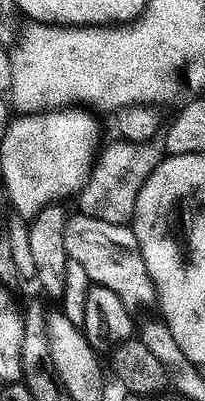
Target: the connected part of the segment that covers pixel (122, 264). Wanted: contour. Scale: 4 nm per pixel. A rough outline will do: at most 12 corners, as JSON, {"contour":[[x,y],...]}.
{"contour":[[72,214],[68,259],[127,307],[155,303],[128,224]]}

